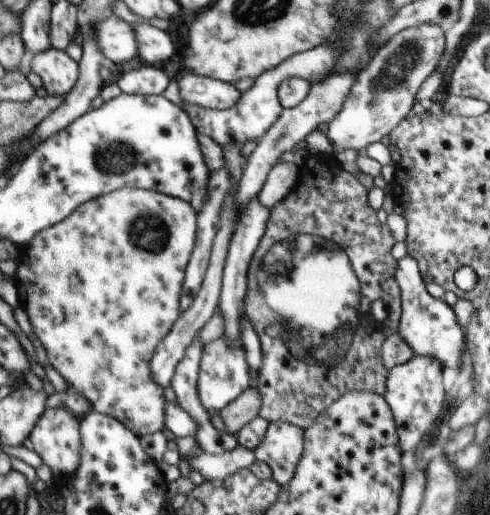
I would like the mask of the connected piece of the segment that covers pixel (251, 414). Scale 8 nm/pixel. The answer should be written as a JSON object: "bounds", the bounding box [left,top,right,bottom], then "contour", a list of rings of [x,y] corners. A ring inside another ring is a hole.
{"bounds":[221,388,261,435],"contour":[[[256,388],[244,390],[233,402],[230,402],[221,412],[224,430],[232,435],[258,416],[261,406],[261,395]]]}

